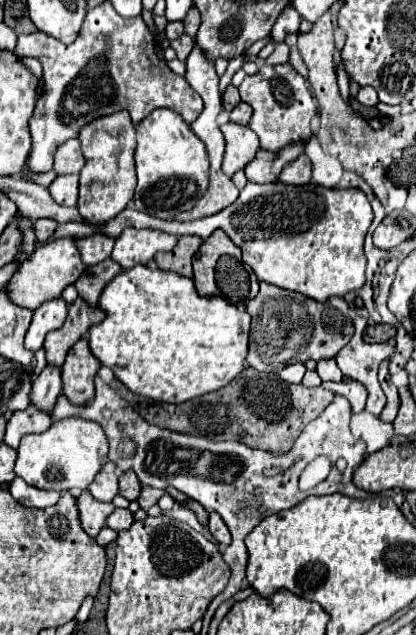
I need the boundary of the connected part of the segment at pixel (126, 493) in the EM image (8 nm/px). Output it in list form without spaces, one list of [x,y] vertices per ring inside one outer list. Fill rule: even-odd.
[[[133,470],[123,472],[121,478],[119,478],[119,494],[123,498],[127,498],[129,502],[133,502],[133,500],[139,498],[139,492],[141,492],[141,484],[139,484],[137,476],[133,474]]]

